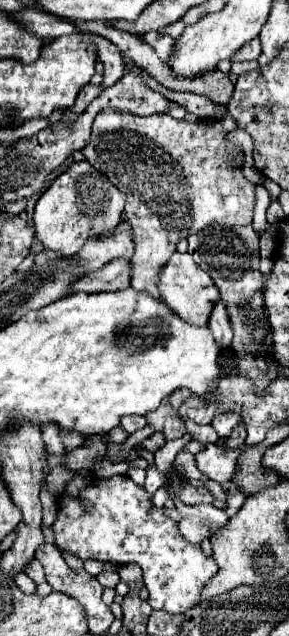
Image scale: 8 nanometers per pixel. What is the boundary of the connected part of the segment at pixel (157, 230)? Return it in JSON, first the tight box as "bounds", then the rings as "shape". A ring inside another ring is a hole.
{"bounds":[83,110,255,298],"shape":[[[101,110],[93,122],[93,132],[89,144],[83,148],[87,162],[103,172],[125,196],[125,222],[129,222],[135,238],[135,254],[131,286],[135,290],[145,290],[159,298],[157,294],[157,272],[175,252],[179,240],[197,234],[211,224],[225,226],[247,226],[253,220],[255,194],[253,184],[243,174],[245,154],[243,148],[229,142],[223,124],[219,120],[177,120],[169,114],[135,116],[119,110]]]}

